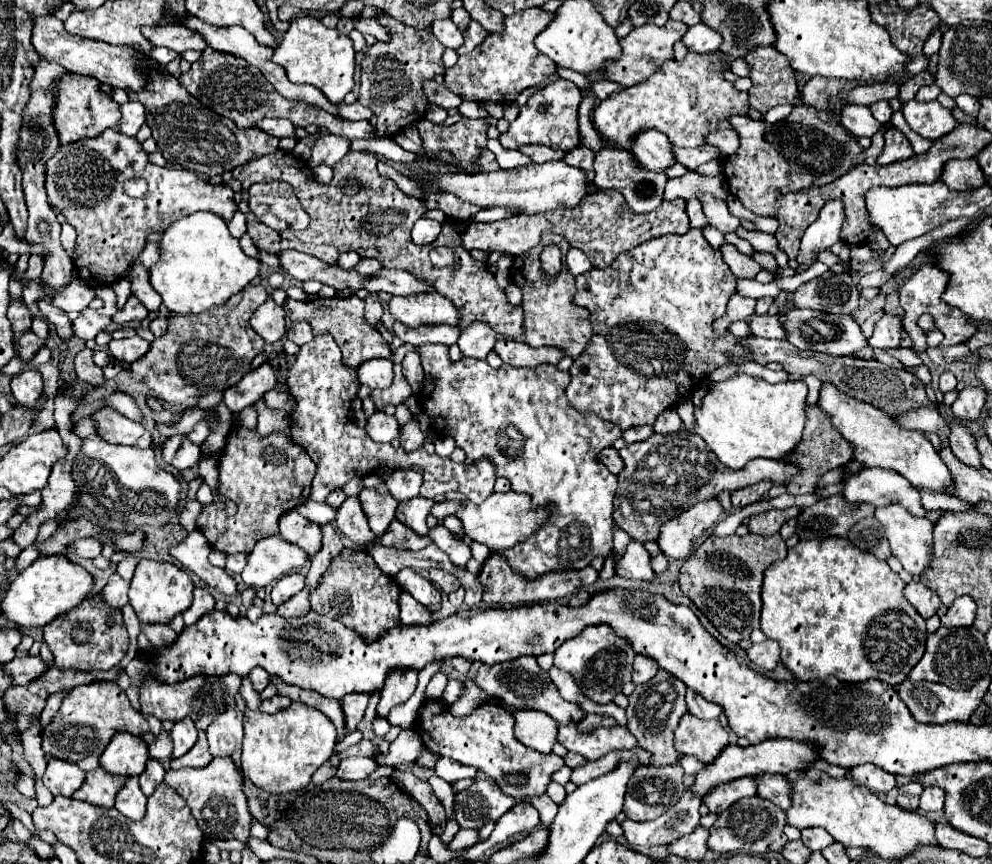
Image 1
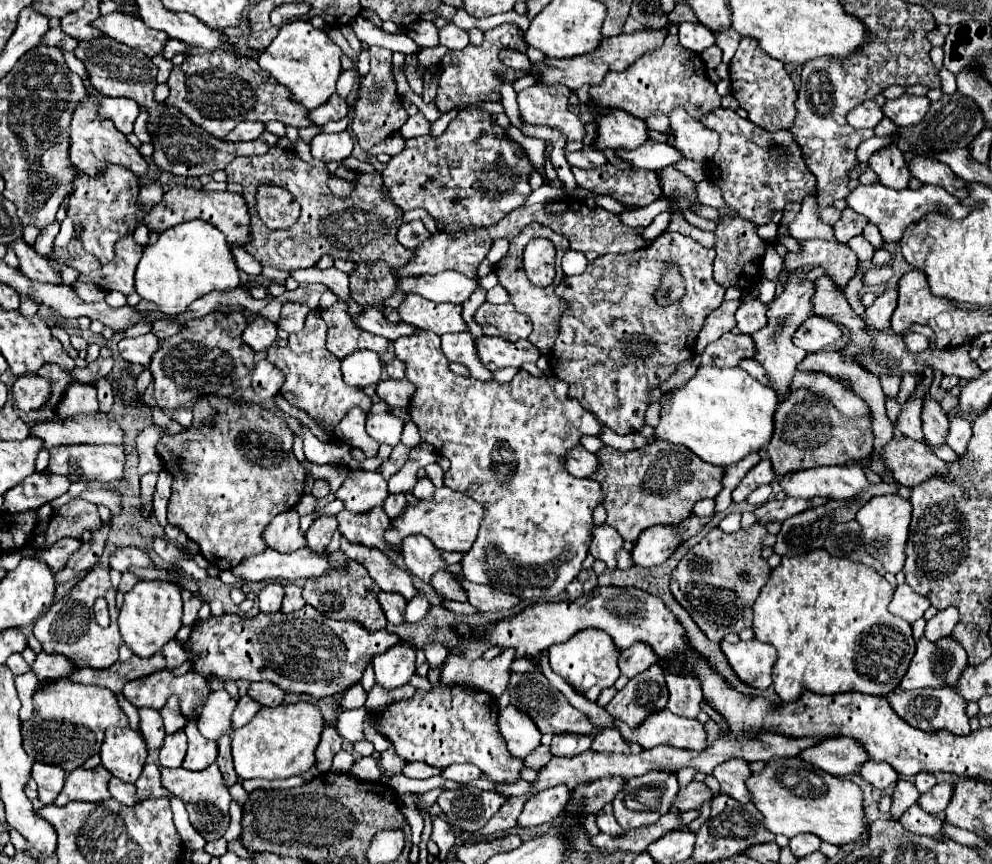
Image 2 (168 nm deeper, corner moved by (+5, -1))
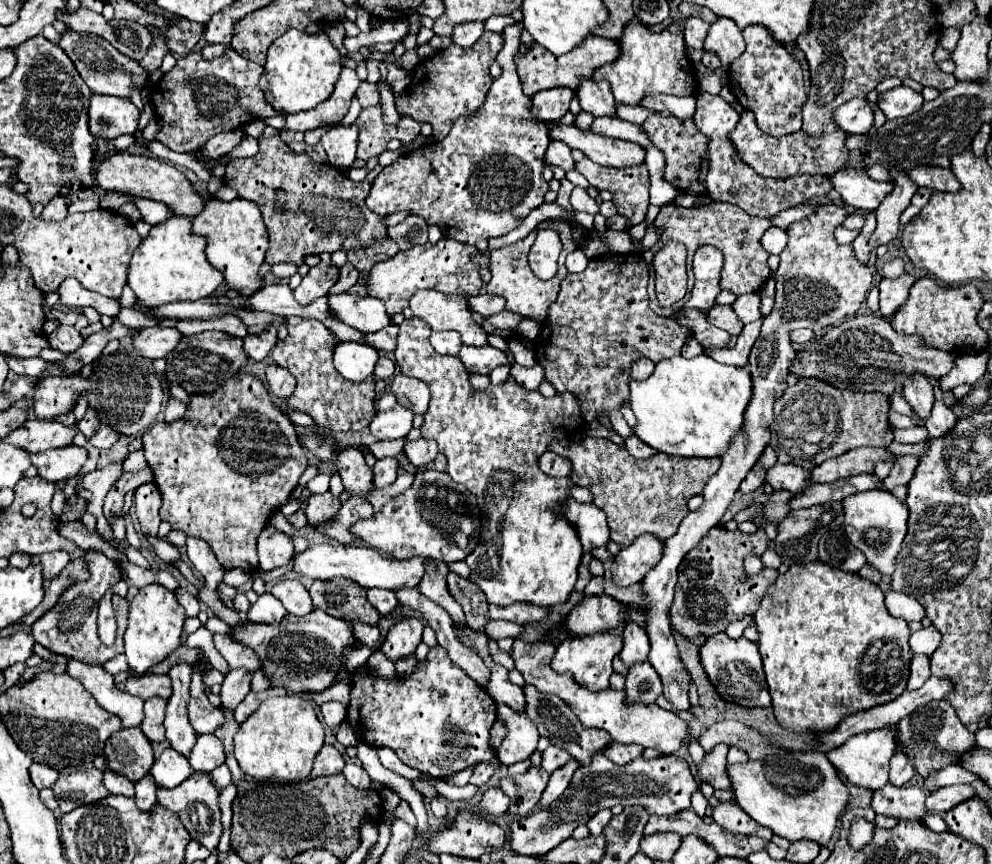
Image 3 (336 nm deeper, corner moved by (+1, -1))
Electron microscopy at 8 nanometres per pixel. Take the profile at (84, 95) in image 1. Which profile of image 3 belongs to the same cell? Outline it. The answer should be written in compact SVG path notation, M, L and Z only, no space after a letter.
M94 135L94 141L96 141L94 179L98 181L98 185L102 189L154 199L154 201L166 203L176 215L186 215L186 217L194 217L204 207L204 201L200 199L200 195L192 189L186 175L182 171L178 171L176 167L172 167L164 161L152 159L152 157L130 155L126 151L112 151L110 153L110 139L100 137L100 135Z

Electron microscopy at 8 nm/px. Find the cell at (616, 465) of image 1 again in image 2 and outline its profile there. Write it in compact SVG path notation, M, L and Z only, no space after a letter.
M576 447L568 451L568 457L564 457L564 467L574 477L588 477L598 469L598 459L584 447Z

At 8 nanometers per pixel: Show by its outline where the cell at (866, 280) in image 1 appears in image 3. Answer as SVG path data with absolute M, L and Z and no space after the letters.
M890 259L888 263L884 263L882 267L882 277L888 277L888 279L894 279L896 275L902 275L904 273L904 261L902 259Z

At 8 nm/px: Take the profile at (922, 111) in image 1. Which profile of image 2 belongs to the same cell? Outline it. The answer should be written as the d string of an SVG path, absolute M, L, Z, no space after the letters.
M900 95L898 99L886 99L882 113L892 119L896 125L914 125L916 121L922 121L924 115L928 113L930 99L928 97L914 97L914 95Z

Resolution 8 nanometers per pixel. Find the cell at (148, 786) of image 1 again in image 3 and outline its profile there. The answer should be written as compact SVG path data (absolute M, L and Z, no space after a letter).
M148 773L144 775L138 783L136 783L136 805L142 809L142 811L148 811L154 803L156 803L156 781L154 777Z

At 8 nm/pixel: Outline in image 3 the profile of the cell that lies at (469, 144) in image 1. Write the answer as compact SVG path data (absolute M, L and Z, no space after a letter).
M516 21L504 29L504 47L498 53L496 61L502 67L502 75L494 79L484 105L466 117L458 117L450 133L436 141L426 143L424 147L402 155L392 165L384 167L372 183L370 195L366 197L368 209L380 215L390 215L396 211L412 211L426 219L428 225L438 225L442 235L448 239L456 239L468 245L478 247L480 253L490 253L488 241L492 237L506 235L516 227L516 219L526 217L534 207L544 203L544 193L548 191L548 183L542 181L544 169L544 153L548 149L548 129L542 121L536 121L528 113L528 95L522 91L522 83L516 67L516 51L520 49L520 35L524 31L524 23Z

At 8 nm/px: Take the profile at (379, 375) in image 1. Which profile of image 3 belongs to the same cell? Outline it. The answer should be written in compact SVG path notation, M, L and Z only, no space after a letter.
M342 341L334 349L334 367L348 381L362 383L364 379L374 375L374 367L376 367L378 357L380 355L374 347L360 345L354 341Z

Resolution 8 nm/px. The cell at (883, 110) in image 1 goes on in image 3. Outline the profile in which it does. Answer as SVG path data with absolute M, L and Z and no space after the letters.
M852 99L834 111L834 121L846 133L868 133L874 125L874 109L868 99Z

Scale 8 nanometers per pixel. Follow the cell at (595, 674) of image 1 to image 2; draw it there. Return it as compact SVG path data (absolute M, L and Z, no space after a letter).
M584 629L576 633L572 639L560 645L552 645L550 649L550 667L554 673L558 673L568 685L574 687L576 693L584 695L588 701L596 701L600 691L606 687L612 687L614 681L620 675L618 669L618 657L620 651L616 649L612 637L600 629Z

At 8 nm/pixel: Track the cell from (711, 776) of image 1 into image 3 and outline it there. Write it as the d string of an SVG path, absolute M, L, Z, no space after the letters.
M884 729L858 733L858 735L852 735L844 745L828 751L826 757L836 767L836 771L842 773L852 785L876 791L888 783L888 765L890 765L892 755L896 753L894 735L896 731L890 731L890 729L886 729L886 733Z

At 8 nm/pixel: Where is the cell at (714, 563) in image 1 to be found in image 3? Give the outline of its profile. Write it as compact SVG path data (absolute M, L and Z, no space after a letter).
M712 527L708 537L688 553L680 565L674 603L670 609L674 629L686 637L712 637L726 631L734 621L754 615L768 587L778 579L778 569L762 569L760 575L748 575L744 571L744 559L748 555L762 555L766 551L768 537L762 529L748 535L742 531L728 531L724 527Z

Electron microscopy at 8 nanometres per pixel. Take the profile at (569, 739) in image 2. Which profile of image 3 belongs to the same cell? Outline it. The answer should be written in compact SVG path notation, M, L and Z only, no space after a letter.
M548 745L548 749L546 749L542 755L544 755L542 767L544 767L548 773L560 769L562 765L566 765L566 763L572 759L564 749L558 749L556 745Z

